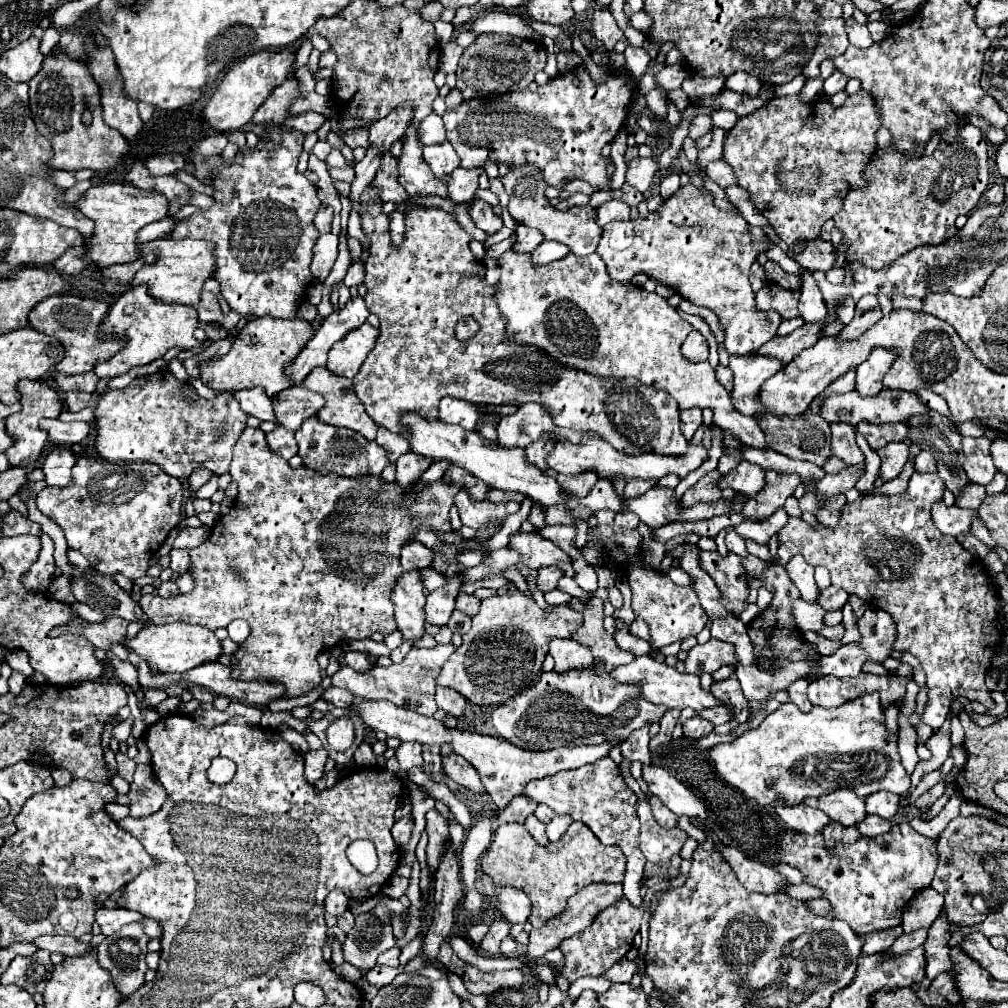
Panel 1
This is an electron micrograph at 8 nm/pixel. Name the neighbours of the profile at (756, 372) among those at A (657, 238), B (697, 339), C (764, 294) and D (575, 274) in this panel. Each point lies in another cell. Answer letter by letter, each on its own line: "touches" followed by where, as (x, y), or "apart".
A: touches (740, 354)
B: apart
C: apart
D: touches (738, 410)

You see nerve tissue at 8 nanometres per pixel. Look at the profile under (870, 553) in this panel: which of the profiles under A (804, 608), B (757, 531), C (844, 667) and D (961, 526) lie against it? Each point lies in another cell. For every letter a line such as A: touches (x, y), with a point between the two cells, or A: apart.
A: apart
B: touches (783, 525)
C: touches (891, 618)
D: touches (935, 523)

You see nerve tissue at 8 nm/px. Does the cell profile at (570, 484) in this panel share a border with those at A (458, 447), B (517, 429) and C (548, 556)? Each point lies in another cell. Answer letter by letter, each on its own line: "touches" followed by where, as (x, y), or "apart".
A: touches (566, 492)
B: apart
C: apart

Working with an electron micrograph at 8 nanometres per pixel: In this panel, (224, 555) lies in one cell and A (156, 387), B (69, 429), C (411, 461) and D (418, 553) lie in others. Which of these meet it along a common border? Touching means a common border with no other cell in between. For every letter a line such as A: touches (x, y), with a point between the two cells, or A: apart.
A: touches (232, 449)
B: apart
C: touches (401, 485)
D: touches (400, 552)

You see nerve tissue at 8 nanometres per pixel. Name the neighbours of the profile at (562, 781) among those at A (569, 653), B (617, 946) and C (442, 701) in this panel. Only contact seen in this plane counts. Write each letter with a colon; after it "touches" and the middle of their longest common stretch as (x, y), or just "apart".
A: apart
B: touches (631, 902)
C: apart

